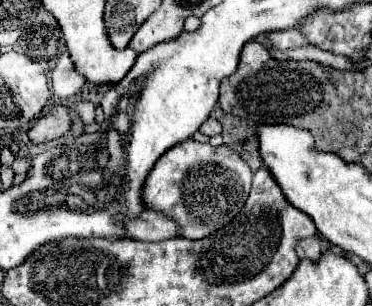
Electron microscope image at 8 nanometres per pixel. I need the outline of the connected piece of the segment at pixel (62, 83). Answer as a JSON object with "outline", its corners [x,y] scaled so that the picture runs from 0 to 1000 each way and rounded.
{"outline":[[[180,170],[164,176],[153,216],[142,222],[142,242],[137,242],[137,268],[142,268],[142,301],[164,320],[164,327],[180,327],[191,314],[202,314],[223,275],[228,275],[228,255],[218,255],[202,229],[196,229],[196,203],[185,190]]]}

